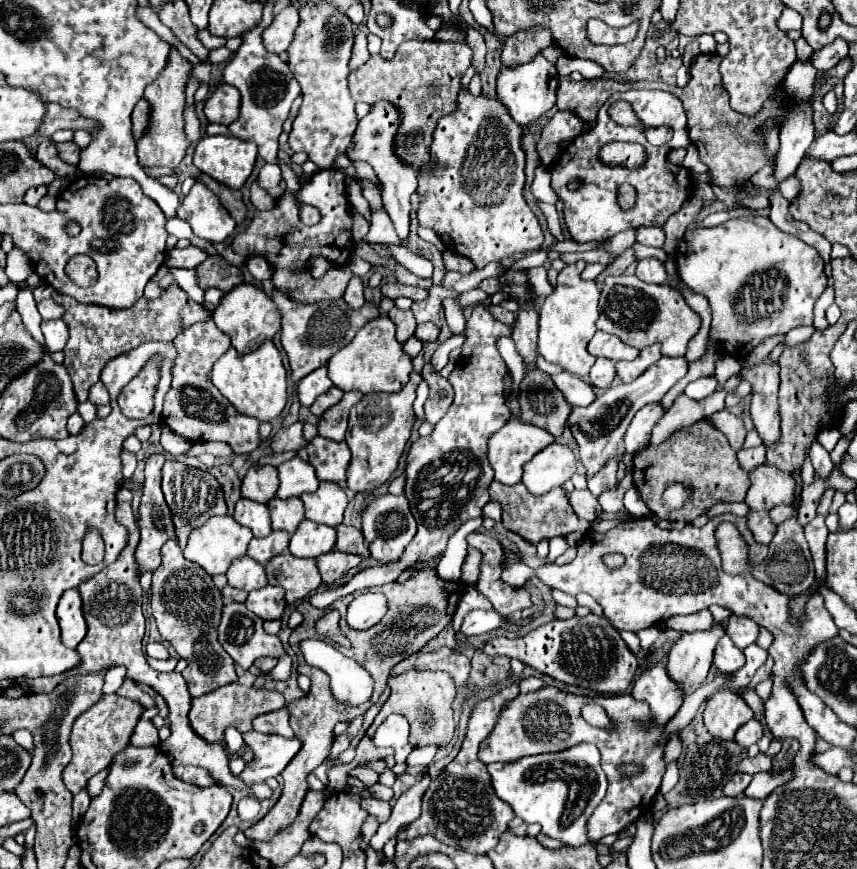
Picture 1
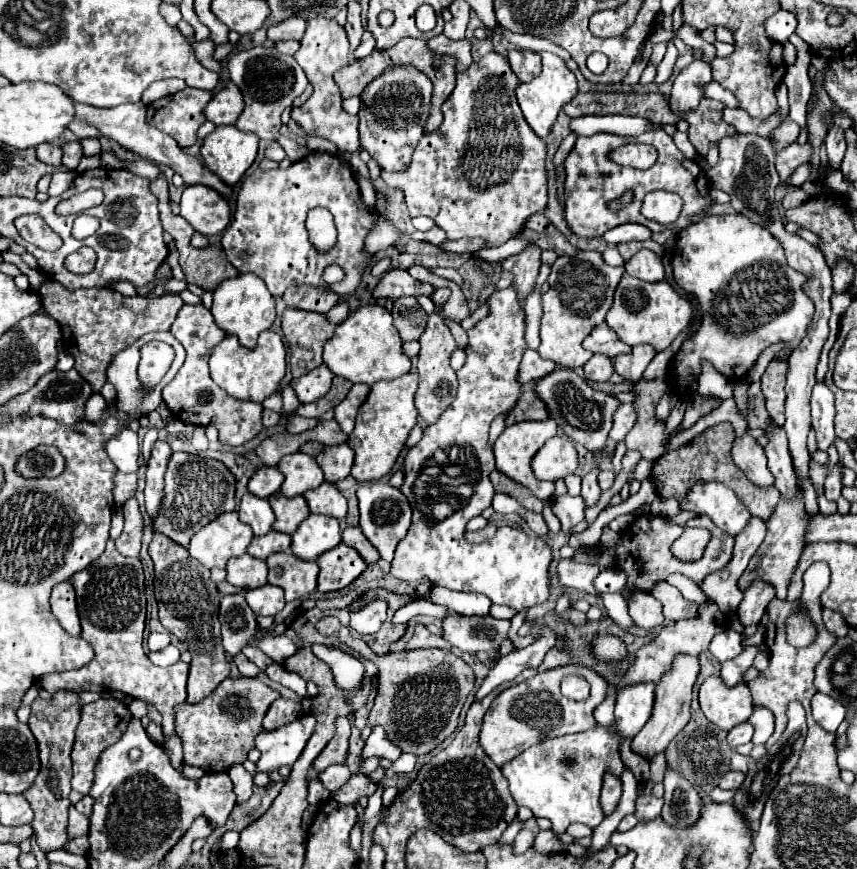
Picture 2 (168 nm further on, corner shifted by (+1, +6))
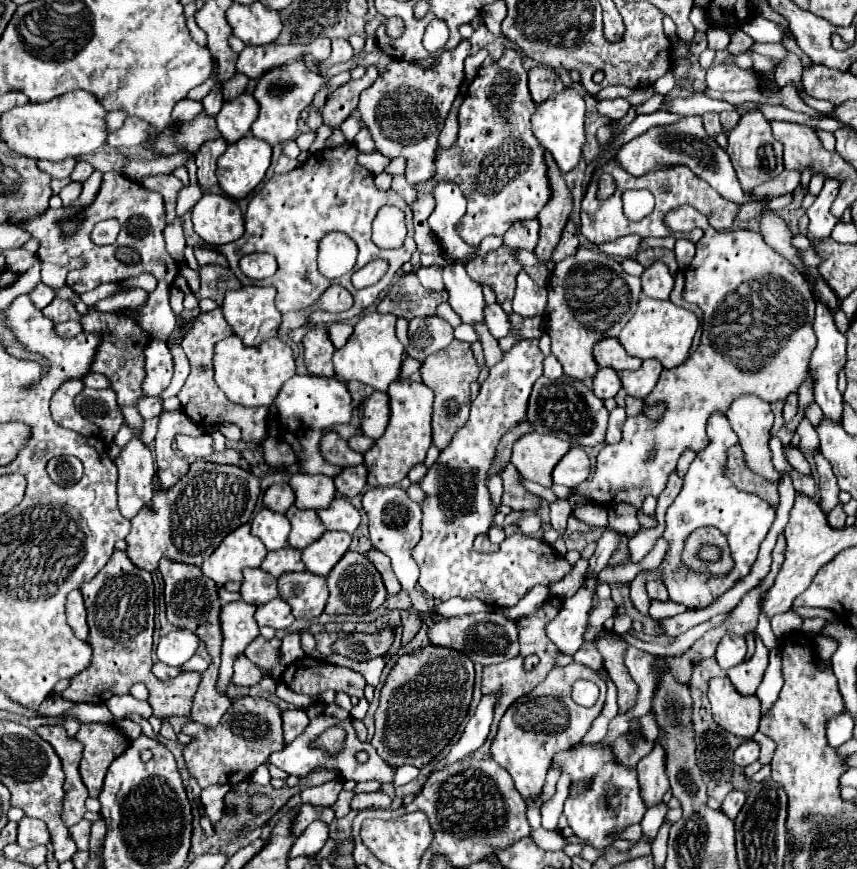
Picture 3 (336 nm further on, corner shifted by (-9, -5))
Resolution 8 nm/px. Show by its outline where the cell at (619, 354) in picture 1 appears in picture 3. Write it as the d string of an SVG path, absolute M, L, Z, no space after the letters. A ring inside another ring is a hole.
M607 338L607 340L601 340L599 344L595 344L593 356L599 366L609 366L617 372L633 370L633 368L641 366L641 360L629 356L617 338Z

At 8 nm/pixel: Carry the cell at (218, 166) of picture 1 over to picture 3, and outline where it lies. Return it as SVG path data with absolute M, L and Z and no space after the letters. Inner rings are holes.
M245 136L227 146L217 160L221 190L233 200L245 198L265 176L271 162L271 146L255 136Z

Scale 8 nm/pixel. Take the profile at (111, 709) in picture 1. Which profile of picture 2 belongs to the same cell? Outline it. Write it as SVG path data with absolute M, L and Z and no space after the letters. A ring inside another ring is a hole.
M99 699L99 701L93 701L81 709L81 721L77 727L75 745L73 745L73 753L71 753L71 759L73 759L73 781L71 781L71 785L75 791L79 791L83 795L89 793L89 789L93 785L93 769L97 765L101 751L105 747L113 745L117 739L121 739L129 721L131 721L131 713L129 713L127 705L121 701Z

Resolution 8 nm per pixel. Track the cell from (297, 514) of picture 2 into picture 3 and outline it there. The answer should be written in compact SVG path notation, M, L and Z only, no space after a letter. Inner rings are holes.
M291 506L285 514L291 522L291 534L289 534L289 546L303 550L305 546L313 544L321 534L325 532L323 522L319 520L315 510L301 510L297 506Z

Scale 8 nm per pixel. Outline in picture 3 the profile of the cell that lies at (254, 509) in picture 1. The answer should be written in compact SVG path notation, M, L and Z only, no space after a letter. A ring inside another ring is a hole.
M261 508L251 522L251 534L255 534L269 550L279 550L287 546L289 530L291 526L285 514L271 512L269 508Z

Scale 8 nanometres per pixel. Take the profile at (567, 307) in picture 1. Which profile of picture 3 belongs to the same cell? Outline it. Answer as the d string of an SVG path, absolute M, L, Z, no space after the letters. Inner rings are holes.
M579 248L575 256L555 264L547 290L549 302L545 314L553 354L567 376L577 380L593 378L599 370L593 358L593 346L603 338L617 336L629 322L639 302L641 280L625 274L615 258L589 248Z

